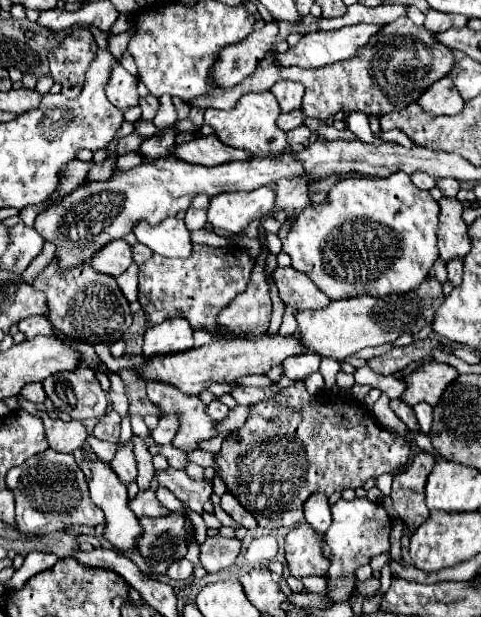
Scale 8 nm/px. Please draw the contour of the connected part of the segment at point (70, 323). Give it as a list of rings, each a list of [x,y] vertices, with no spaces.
[[[83,263],[71,271],[57,273],[55,265],[47,265],[33,281],[33,287],[47,295],[49,321],[59,331],[85,339],[87,343],[113,345],[131,327],[131,311],[127,299],[117,287],[117,281],[109,275],[99,275],[89,263]]]

